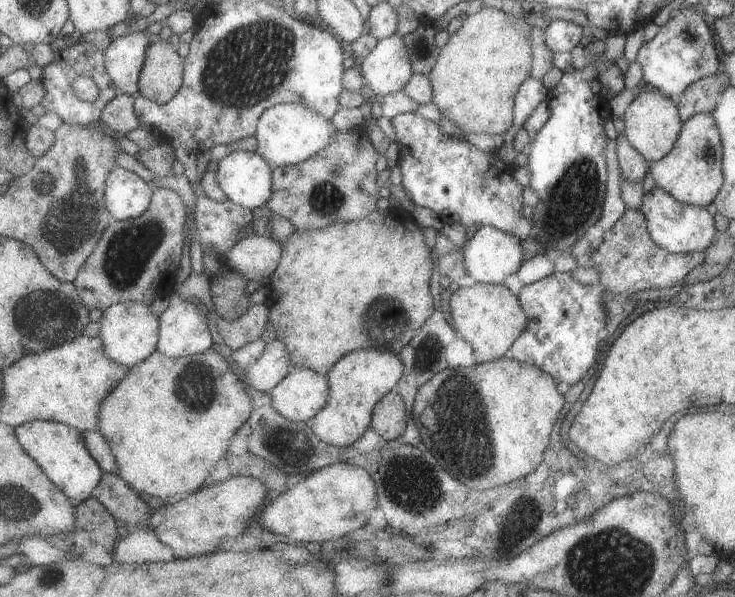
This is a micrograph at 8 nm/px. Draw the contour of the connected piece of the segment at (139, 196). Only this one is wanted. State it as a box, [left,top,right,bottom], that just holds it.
[106,167,152,221]

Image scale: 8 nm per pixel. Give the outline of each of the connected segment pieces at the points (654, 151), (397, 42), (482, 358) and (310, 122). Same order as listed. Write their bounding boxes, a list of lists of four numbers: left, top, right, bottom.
[[622,90,682,162],[360,35,415,96],[451,282,528,363],[258,103,337,169]]

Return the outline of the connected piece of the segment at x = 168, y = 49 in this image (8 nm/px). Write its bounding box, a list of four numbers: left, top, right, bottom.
[140,40,185,105]

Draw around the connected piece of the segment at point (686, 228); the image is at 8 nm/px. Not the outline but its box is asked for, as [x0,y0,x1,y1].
[638,186,717,254]

